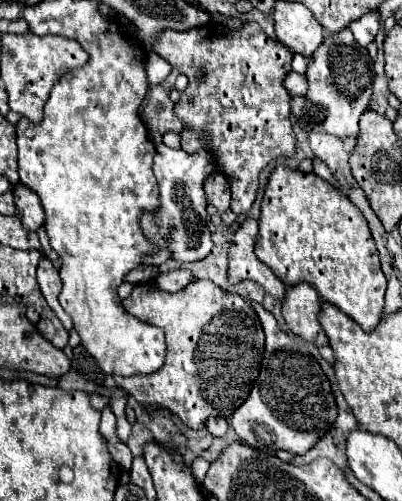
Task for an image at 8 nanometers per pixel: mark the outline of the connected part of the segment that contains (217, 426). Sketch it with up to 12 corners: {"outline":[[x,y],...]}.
{"outline":[[222,417],[206,421],[210,435],[222,437],[228,431],[228,421]]}

